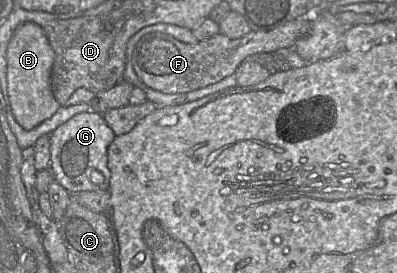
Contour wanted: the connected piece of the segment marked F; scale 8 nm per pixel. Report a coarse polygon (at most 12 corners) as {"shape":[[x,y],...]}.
{"shape":[[310,16],[189,44],[151,25],[126,61],[147,87],[188,93],[251,55],[293,48]]}

